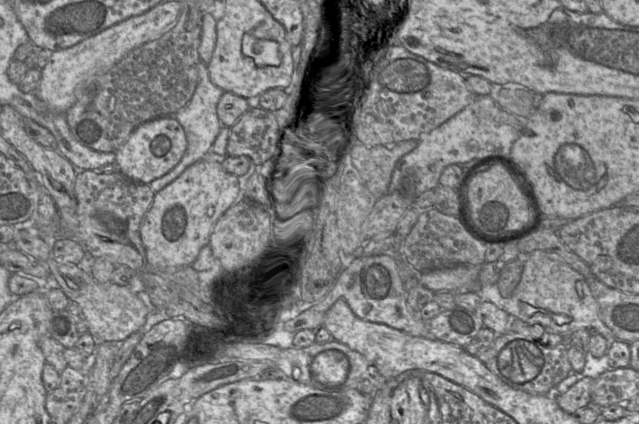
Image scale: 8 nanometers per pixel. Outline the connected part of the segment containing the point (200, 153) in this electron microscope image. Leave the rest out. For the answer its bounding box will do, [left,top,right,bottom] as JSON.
[149,61,225,192]

